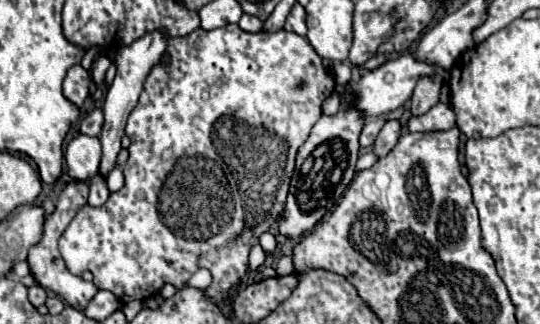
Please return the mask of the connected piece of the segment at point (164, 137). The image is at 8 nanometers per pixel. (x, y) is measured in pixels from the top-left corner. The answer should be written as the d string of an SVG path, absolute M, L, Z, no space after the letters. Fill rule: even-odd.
M227 25L223 29L213 29L213 31L195 29L187 37L171 37L169 45L167 45L167 53L171 55L171 61L159 63L151 69L151 73L145 81L145 87L141 91L141 97L127 119L125 133L129 135L131 145L129 145L129 159L123 169L123 175L125 175L123 189L117 193L111 193L107 203L101 207L85 205L77 213L77 217L71 221L71 225L65 229L63 237L59 239L59 251L65 259L67 269L73 275L83 275L83 271L91 271L93 283L97 285L97 289L109 289L121 301L125 301L127 297L145 301L145 299L157 295L163 289L163 285L167 285L167 283L171 283L177 291L185 289L191 275L195 271L199 271L201 267L205 267L211 271L213 283L203 293L211 301L223 303L225 299L229 299L231 287L235 287L249 273L247 261L249 261L251 247L259 241L259 235L265 233L277 221L277 217L283 213L287 189L291 183L291 173L295 171L295 157L297 157L299 145L303 145L303 141L307 141L315 121L319 121L323 99L327 99L333 93L335 81L333 81L331 73L325 71L325 67L321 65L321 57L315 53L315 49L311 49L311 43L305 37L301 37L297 33L289 33L285 29L275 31L275 33L267 33L267 31L247 33L239 25ZM299 83L305 83L305 91L299 91L299 87L297 87Z

